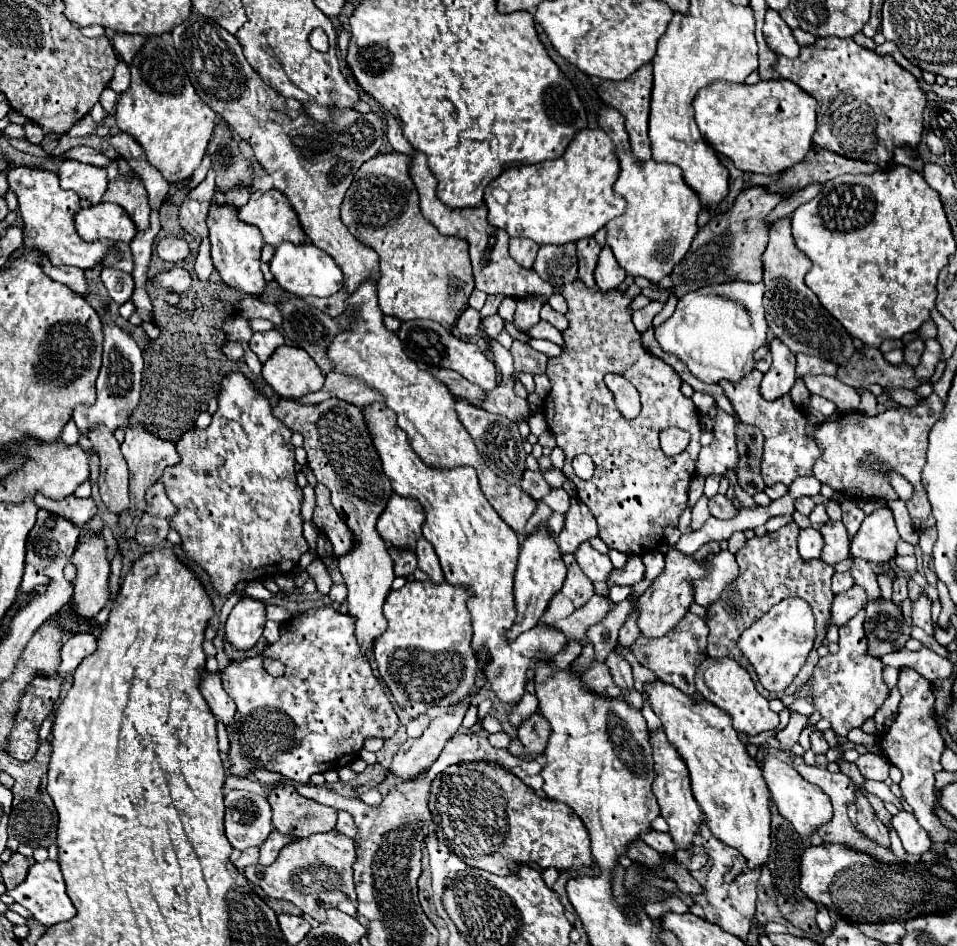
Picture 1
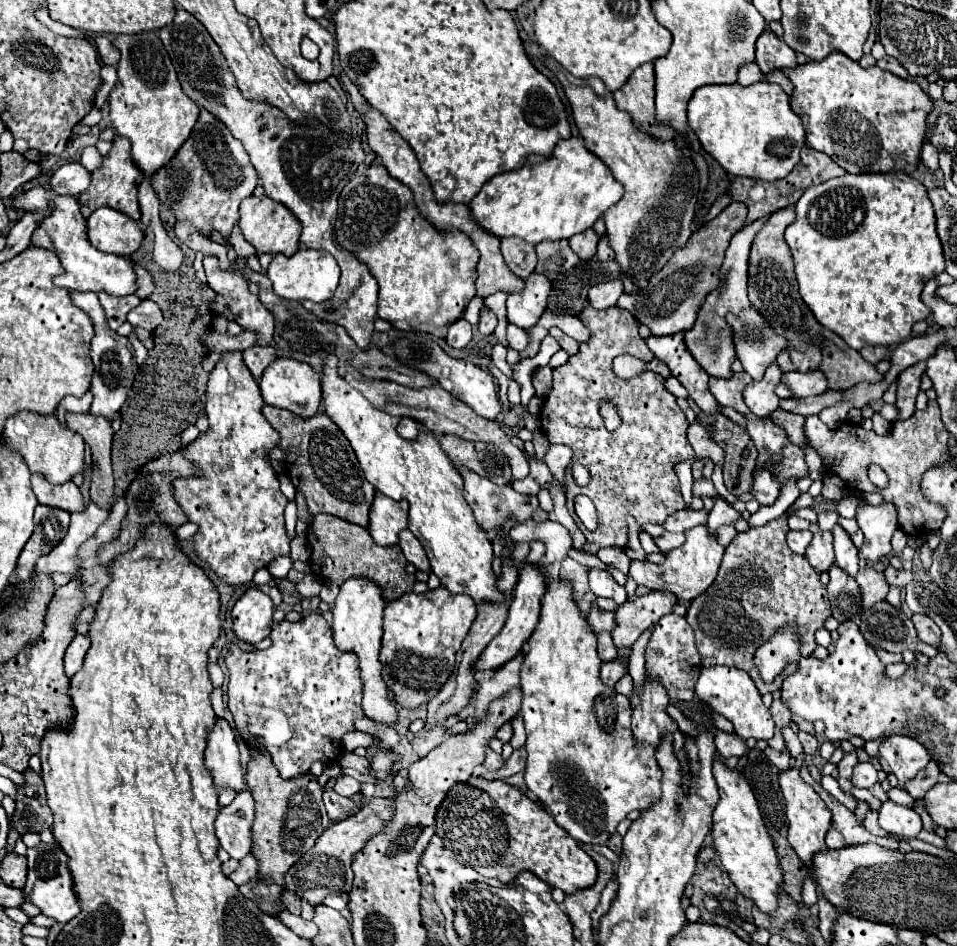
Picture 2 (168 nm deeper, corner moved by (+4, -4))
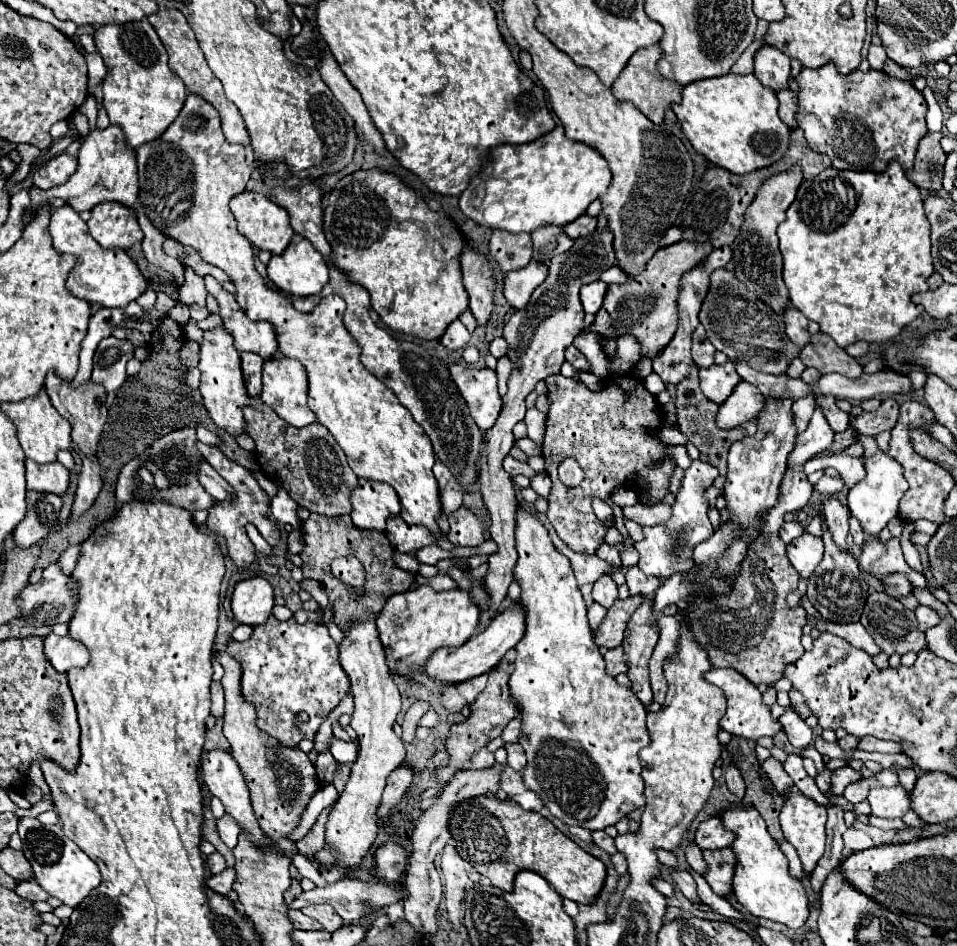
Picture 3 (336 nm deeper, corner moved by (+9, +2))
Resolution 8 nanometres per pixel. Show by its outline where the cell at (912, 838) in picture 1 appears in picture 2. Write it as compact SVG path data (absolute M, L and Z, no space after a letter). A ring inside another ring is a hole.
M891 800L883 802L883 806L881 806L879 824L889 834L895 834L895 836L905 838L905 840L917 838L917 834L923 830L921 816L915 810L911 810L907 806L899 806Z

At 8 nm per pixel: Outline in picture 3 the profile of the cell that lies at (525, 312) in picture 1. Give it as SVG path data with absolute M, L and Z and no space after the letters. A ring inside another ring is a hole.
M530 262L526 268L506 274L504 296L514 310L520 310L528 304L532 292L546 280L548 266L542 262Z

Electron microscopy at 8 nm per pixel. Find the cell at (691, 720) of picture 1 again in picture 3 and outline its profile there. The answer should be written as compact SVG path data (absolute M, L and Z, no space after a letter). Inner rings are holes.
M734 806L724 810L722 822L736 834L732 850L736 854L734 894L736 900L756 918L768 918L780 922L792 930L798 930L808 920L808 894L798 878L788 874L788 858L778 848L776 840L766 830L762 816L754 808Z

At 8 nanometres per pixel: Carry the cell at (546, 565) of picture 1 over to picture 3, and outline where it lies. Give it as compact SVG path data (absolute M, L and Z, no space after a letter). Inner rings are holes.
M510 604L504 612L500 612L492 618L490 626L480 636L472 636L466 644L462 644L458 648L440 648L438 652L434 652L434 656L430 656L430 660L426 660L424 674L438 682L448 682L448 684L458 684L458 682L470 680L474 676L486 674L504 658L504 654L510 648L514 648L518 644L518 640L524 636L524 630L526 630L524 608Z

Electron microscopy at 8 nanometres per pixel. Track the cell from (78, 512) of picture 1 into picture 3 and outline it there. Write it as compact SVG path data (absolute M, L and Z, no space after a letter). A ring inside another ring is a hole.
M26 458L26 484L28 484L28 490L54 492L54 494L62 496L68 488L68 476L70 476L70 472L60 462L38 464L38 462Z

